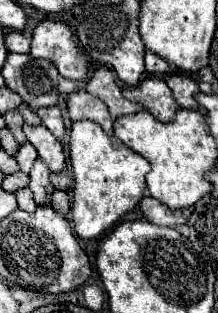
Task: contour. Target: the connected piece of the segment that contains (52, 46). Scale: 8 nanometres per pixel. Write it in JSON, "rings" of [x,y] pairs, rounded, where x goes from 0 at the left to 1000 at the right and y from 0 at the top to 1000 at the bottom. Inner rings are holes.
{"rings":[[[183,70],[147,115],[138,173],[156,185],[211,185],[248,198],[266,230],[339,262],[394,256],[422,217],[394,173],[349,147],[321,83],[294,70]]]}

